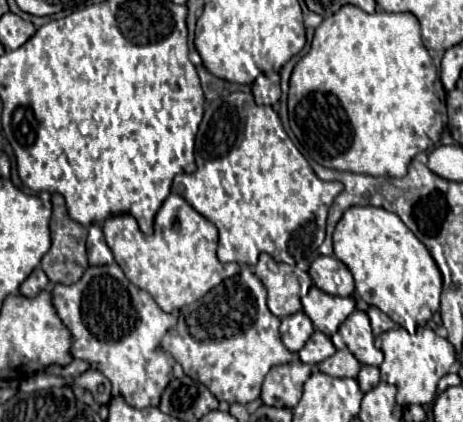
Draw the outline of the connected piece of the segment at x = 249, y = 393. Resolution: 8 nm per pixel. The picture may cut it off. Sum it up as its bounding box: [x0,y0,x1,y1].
[161,265,293,405]

